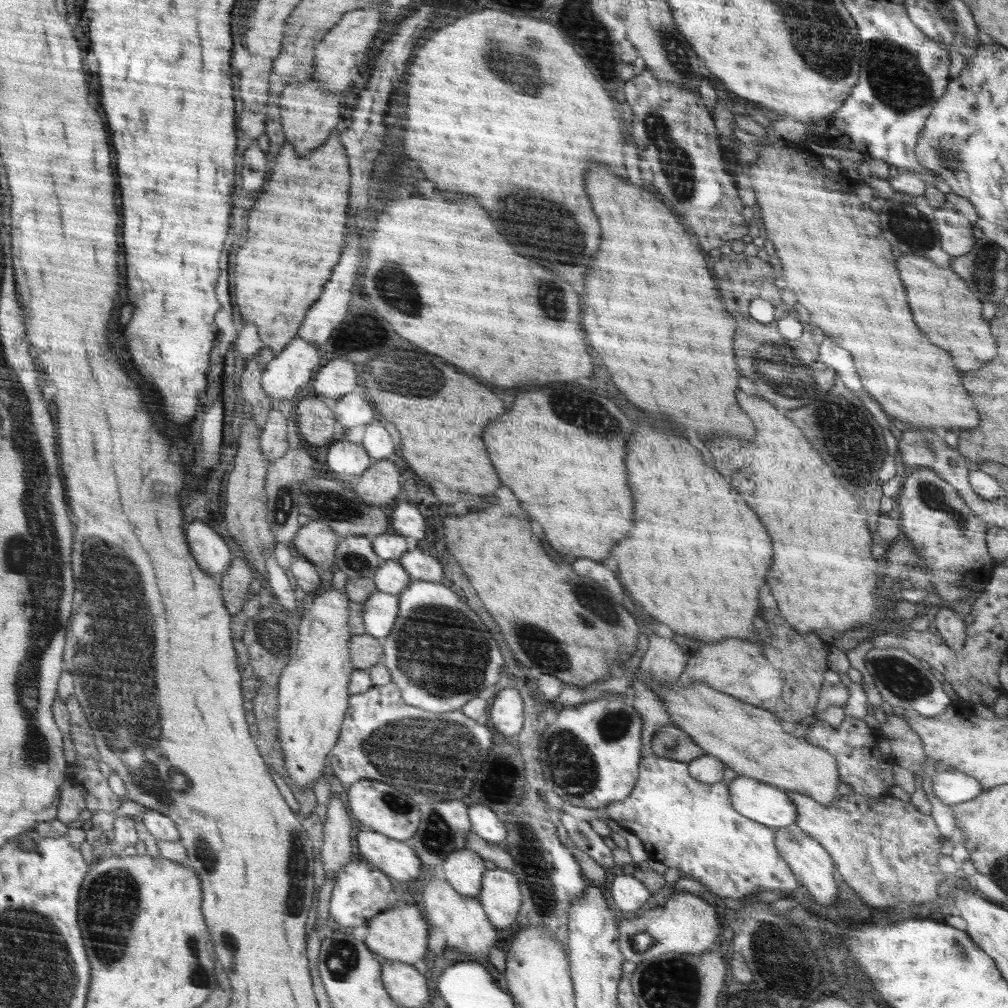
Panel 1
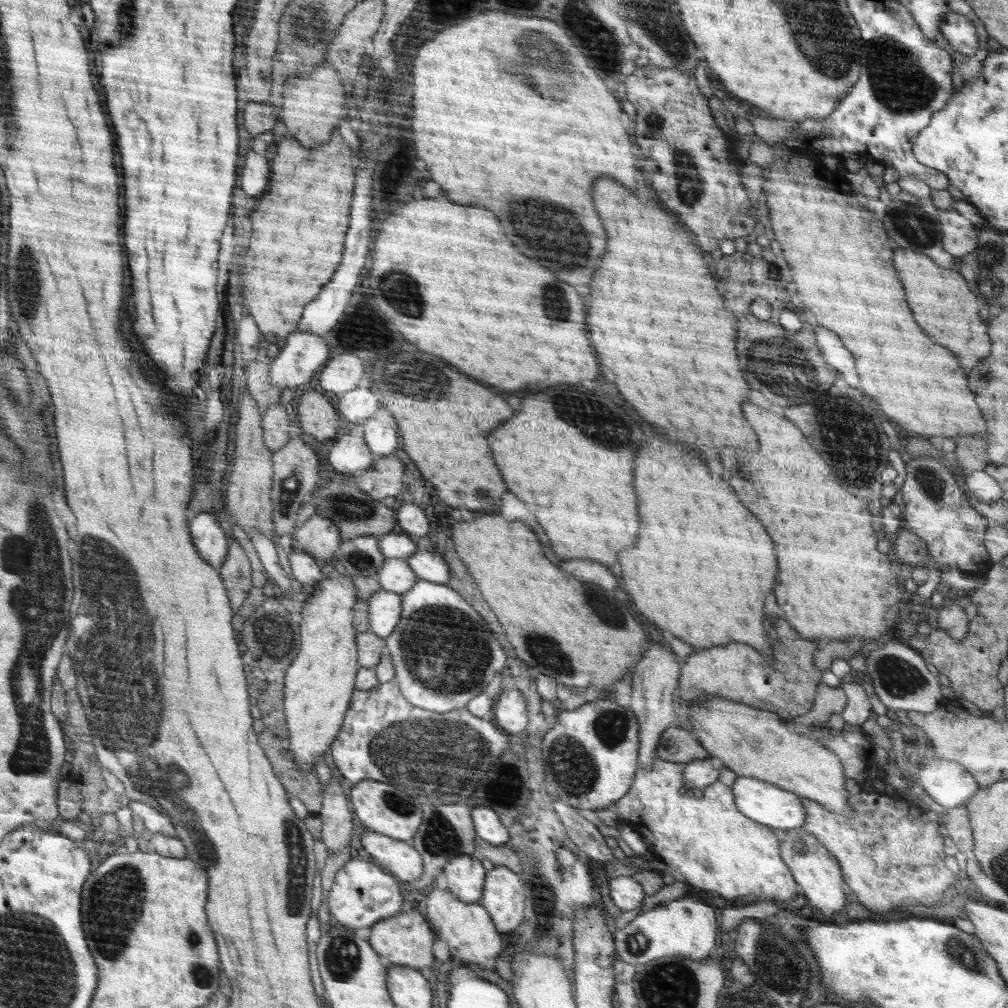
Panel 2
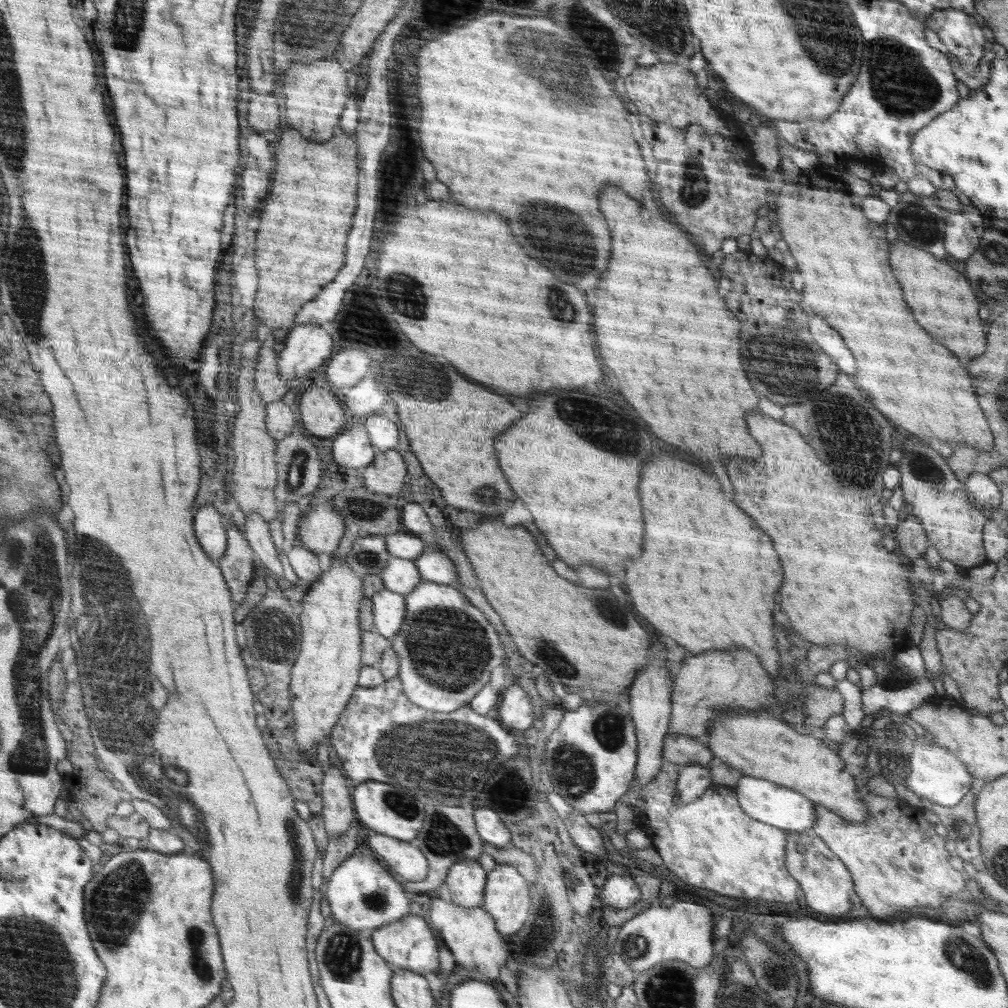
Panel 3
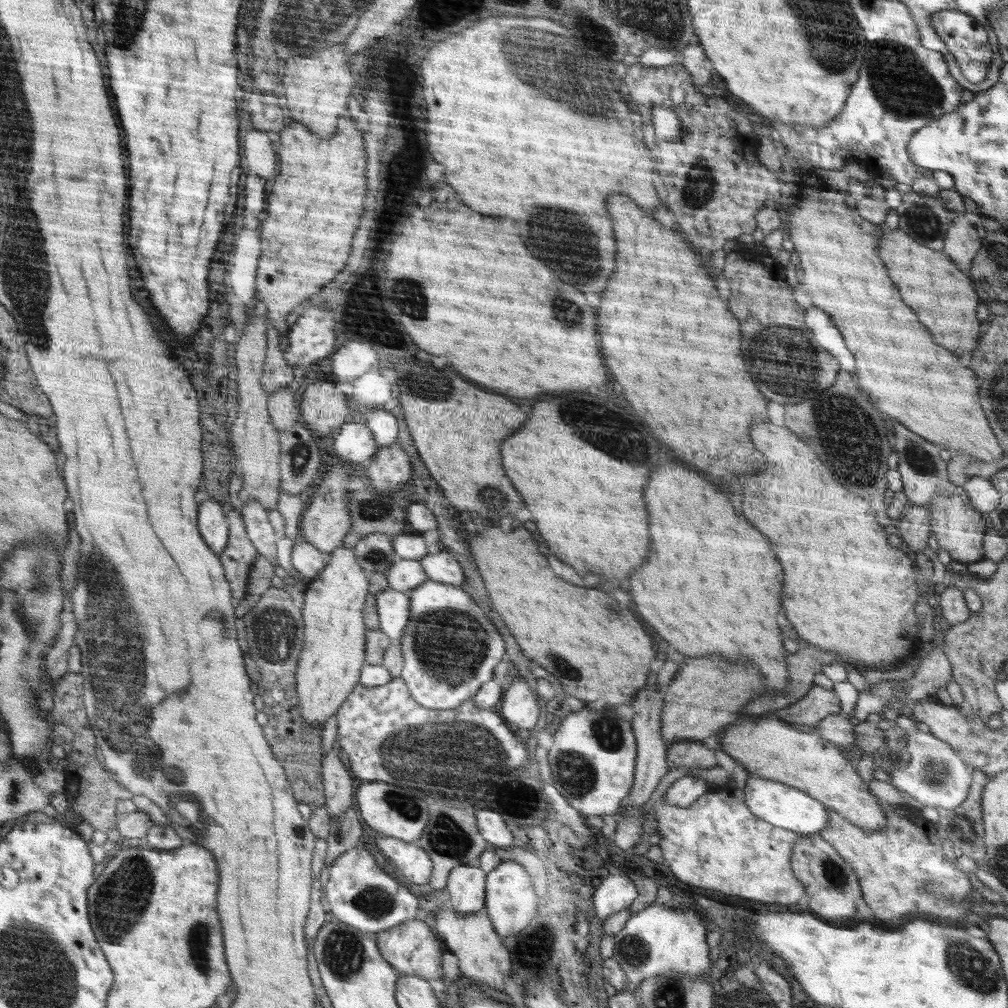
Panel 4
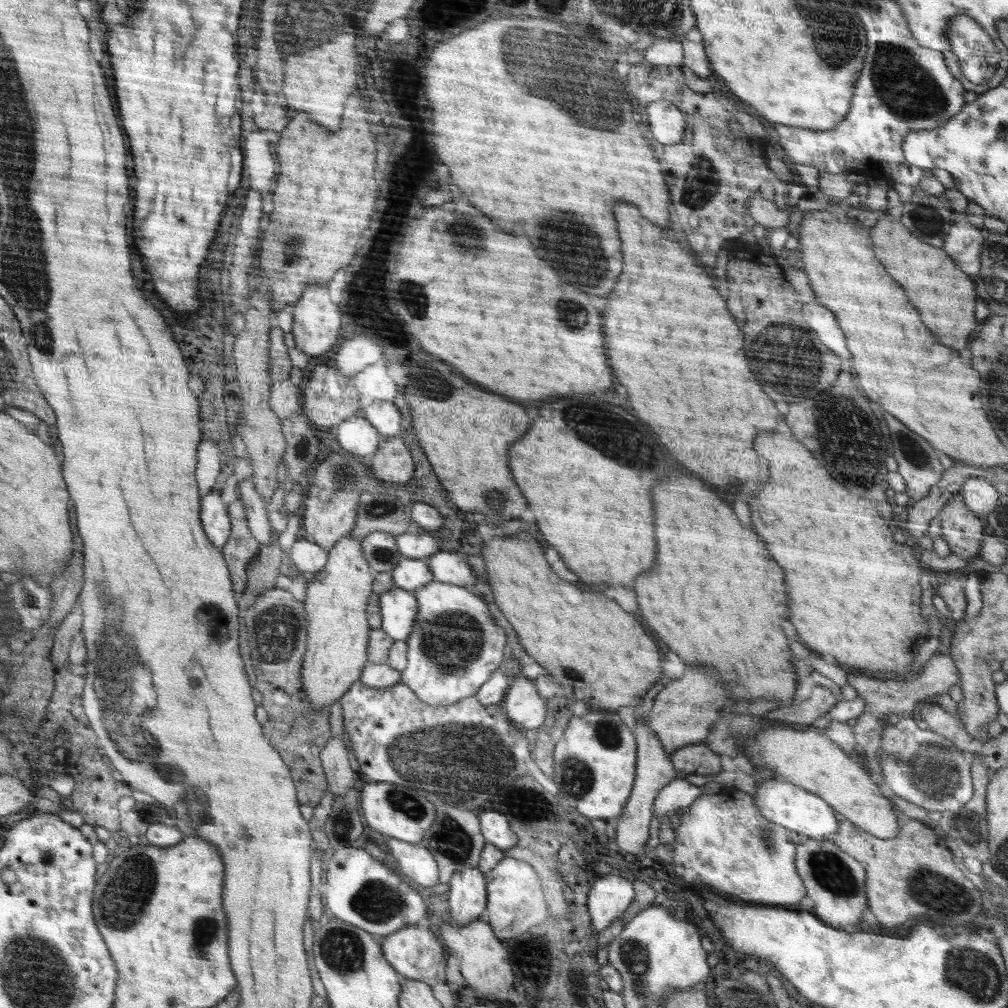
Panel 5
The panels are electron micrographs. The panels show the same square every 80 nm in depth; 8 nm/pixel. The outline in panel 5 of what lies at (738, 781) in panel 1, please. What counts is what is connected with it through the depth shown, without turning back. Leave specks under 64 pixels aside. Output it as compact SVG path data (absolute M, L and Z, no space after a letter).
M778 779L762 781L760 786L756 788L753 803L766 820L775 822L784 828L795 830L805 835L806 838L827 837L836 832L839 827L837 813L827 802L824 802L818 795L788 781L779 781Z

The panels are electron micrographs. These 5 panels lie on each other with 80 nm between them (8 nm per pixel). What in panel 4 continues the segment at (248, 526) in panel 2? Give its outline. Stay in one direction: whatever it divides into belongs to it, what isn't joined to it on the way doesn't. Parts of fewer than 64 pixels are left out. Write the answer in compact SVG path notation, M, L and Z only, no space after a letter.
M252 312L247 327L238 335L234 372L237 374L238 417L230 428L230 445L239 461L239 471L244 475L244 487L241 497L244 502L259 502L266 510L278 510L278 502L282 498L282 430L272 423L269 414L269 400L271 394L265 393L262 387L261 375L264 372L266 358L266 318L262 314Z

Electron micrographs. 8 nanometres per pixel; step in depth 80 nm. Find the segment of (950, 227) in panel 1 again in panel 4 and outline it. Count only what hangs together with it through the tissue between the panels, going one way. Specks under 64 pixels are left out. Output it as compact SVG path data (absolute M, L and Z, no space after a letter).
M956 218L954 222L951 222L950 227L947 230L946 240L943 243L943 250L948 252L948 256L960 266L960 268L970 268L970 262L972 262L972 258L976 256L978 250L982 246L982 242L978 236L982 236L983 234L978 234L976 230L974 230L974 226L966 220L966 218Z

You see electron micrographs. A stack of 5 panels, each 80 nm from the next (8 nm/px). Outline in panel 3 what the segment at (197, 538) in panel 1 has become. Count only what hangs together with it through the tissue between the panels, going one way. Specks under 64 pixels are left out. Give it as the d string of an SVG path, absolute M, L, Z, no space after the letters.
M212 505L198 510L198 539L208 555L219 563L227 547L226 522Z

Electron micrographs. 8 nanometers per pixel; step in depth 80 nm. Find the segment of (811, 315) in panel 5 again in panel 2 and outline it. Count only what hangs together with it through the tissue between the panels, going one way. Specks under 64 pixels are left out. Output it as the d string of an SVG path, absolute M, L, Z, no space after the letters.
M822 326L816 330L816 338L818 338L818 348L822 350L822 356L826 358L826 362L842 374L842 378L848 382L848 386L856 388L858 374L854 368L854 356L842 346L840 338Z

